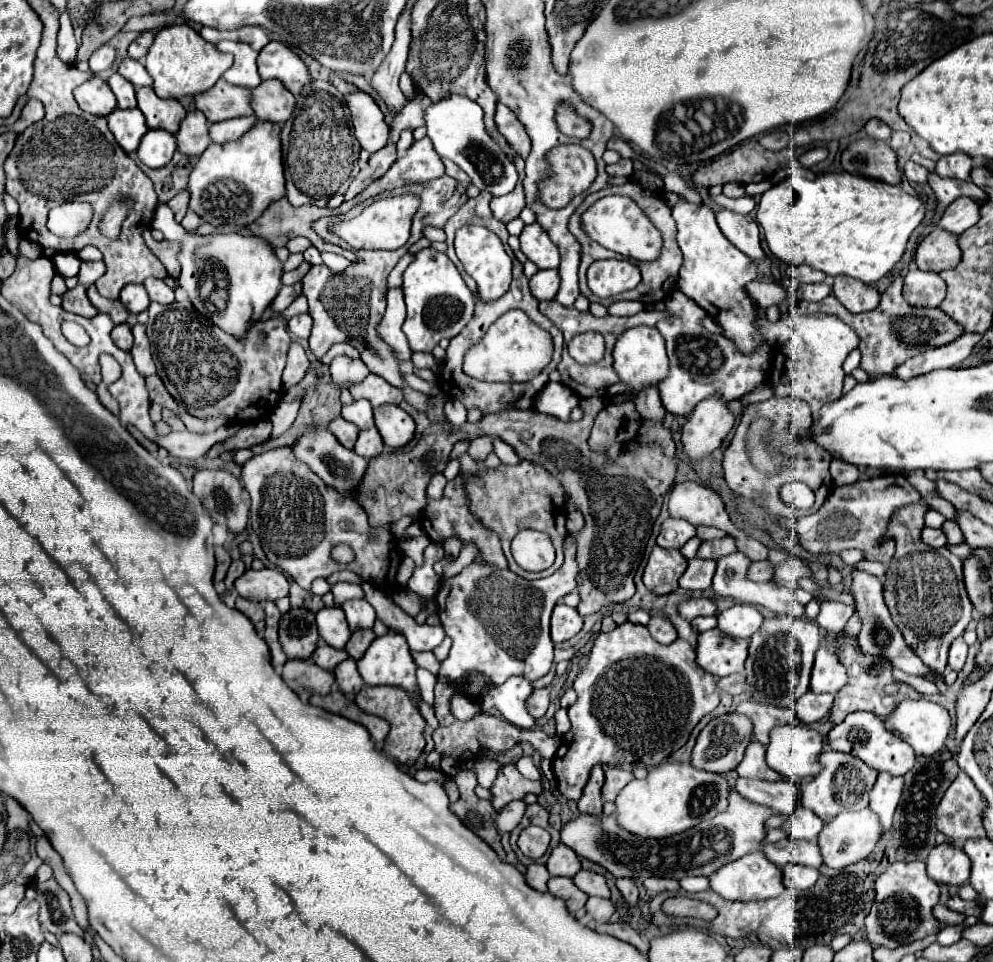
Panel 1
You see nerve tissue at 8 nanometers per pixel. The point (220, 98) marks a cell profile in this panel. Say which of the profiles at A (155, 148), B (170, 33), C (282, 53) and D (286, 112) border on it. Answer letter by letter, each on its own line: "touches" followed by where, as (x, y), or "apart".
A: apart
B: touches (208, 88)
C: apart
D: touches (251, 101)

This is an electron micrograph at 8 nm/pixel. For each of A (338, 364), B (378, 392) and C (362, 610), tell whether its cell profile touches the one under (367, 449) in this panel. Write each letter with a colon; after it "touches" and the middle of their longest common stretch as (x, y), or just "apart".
A: apart
B: apart
C: apart

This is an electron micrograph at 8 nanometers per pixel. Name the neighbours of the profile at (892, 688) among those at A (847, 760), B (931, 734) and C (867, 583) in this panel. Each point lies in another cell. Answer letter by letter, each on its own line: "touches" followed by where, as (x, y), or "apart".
A: apart
B: touches (901, 702)
C: touches (879, 654)

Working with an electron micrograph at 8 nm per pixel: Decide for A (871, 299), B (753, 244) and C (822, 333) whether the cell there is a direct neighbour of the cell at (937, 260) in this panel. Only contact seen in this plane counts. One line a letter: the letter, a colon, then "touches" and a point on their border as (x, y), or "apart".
A: apart
B: apart
C: apart

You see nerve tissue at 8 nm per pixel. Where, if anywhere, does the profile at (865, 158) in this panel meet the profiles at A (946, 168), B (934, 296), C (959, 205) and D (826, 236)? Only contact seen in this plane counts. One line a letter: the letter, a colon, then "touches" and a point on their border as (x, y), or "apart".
A: apart
B: apart
C: apart
D: touches (869, 177)

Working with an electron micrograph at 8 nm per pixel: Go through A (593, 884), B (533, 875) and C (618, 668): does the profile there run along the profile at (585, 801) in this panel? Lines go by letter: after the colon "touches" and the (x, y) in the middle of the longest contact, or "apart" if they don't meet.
A: apart
B: apart
C: touches (588, 778)

